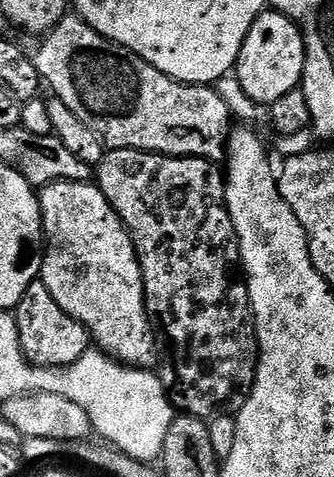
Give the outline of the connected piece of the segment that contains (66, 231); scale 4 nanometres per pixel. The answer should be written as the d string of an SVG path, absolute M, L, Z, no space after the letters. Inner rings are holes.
M50 182L40 189L39 199L43 240L47 245L39 278L47 286L51 298L55 298L64 312L71 314L75 322L89 331L90 341L110 359L131 368L152 369L157 360L158 333L149 313L145 311L145 283L141 277L141 264L137 261L137 251L125 223L118 218L117 211L93 182Z

